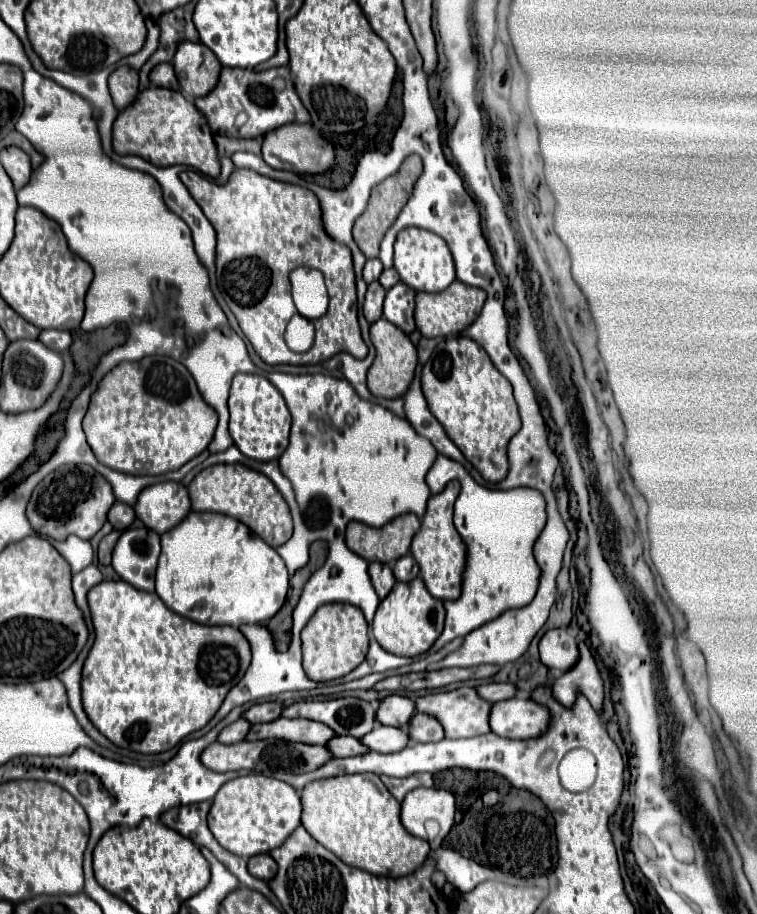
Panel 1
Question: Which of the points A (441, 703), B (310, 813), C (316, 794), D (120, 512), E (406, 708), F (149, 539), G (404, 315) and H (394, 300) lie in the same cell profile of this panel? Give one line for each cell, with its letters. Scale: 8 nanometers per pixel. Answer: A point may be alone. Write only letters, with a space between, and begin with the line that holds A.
A
B C
D
E
F
G H

